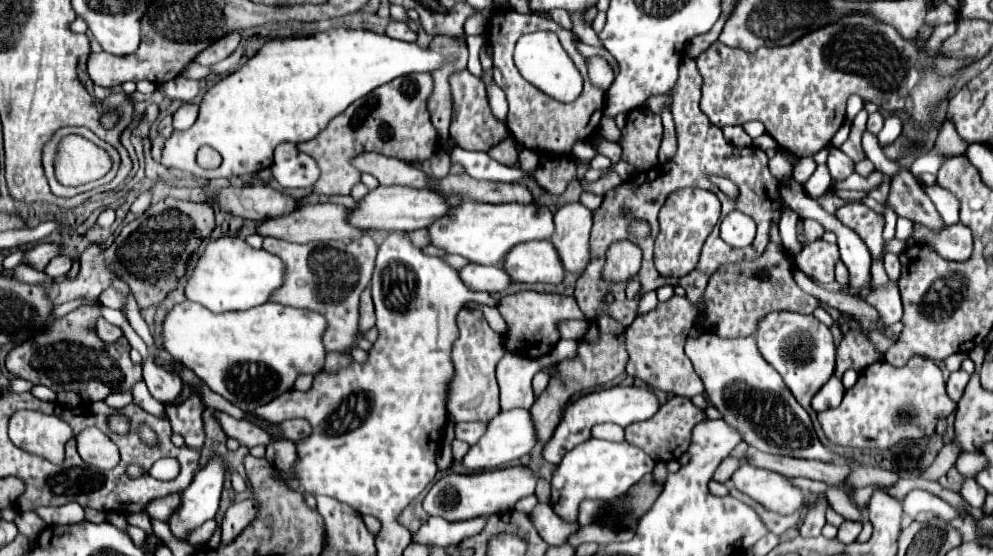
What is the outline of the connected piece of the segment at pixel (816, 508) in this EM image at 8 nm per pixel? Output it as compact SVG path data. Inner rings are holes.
M825 501L813 503L809 507L809 513L807 513L807 517L799 529L801 537L819 537L821 535L821 529L825 525L825 509L827 509Z

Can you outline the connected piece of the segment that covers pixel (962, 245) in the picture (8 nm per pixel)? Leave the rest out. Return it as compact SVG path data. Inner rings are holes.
M961 223L945 227L945 231L941 231L941 235L933 235L933 231L925 231L925 227L915 225L913 237L917 241L921 241L925 237L937 249L937 253L949 261L967 261L973 253L971 231Z

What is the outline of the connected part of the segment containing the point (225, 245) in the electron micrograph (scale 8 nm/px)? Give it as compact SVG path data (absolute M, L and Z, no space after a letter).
M221 237L209 241L205 253L199 257L193 275L189 277L185 295L189 301L197 301L213 313L245 311L263 305L285 283L285 265L277 255L265 249L253 249L241 237Z

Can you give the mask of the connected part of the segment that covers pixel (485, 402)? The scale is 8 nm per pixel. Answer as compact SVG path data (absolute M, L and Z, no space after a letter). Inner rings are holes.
M463 307L457 315L459 337L453 343L451 361L455 365L455 375L447 387L447 413L449 419L459 421L491 421L499 413L499 385L495 379L495 367L499 359L507 353L503 347L503 337L495 333L479 309Z

